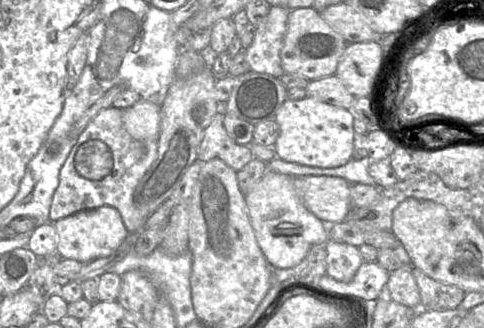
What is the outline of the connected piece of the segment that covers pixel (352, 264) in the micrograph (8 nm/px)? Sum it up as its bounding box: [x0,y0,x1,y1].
[325,239,364,281]

